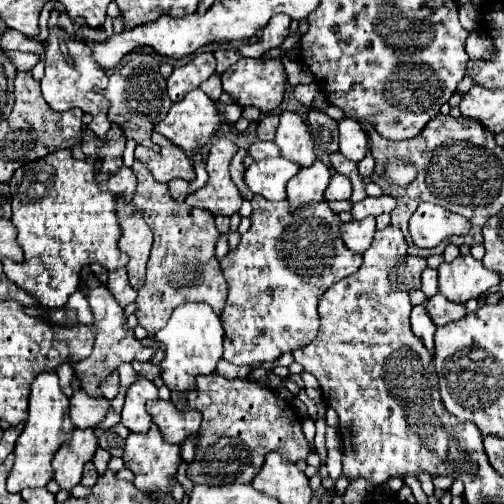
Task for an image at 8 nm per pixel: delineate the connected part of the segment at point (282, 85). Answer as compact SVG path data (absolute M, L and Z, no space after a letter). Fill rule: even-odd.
M240 58L234 66L230 66L222 74L222 86L224 92L234 96L238 100L238 106L258 106L264 114L274 112L286 92L286 70L280 58Z

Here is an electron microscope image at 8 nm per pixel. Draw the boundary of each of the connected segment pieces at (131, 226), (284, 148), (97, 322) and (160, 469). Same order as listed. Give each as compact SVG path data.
M124 198L116 200L116 216L122 228L118 248L130 256L130 262L126 266L128 280L130 280L130 286L138 290L144 284L146 262L152 248L152 230L148 228L140 212L134 210L132 204L126 204Z
M294 112L280 114L280 126L276 130L274 142L280 148L280 156L296 162L300 168L310 166L316 160L314 142L308 132L306 122Z
M90 276L88 278L88 292L86 292L86 298L90 302L90 308L94 312L94 326L96 326L96 344L94 344L94 350L90 354L90 358L82 360L82 362L76 362L74 364L74 370L76 370L76 376L82 380L82 388L88 392L88 394L98 394L98 386L100 382L112 374L122 362L148 362L152 356L154 356L154 350L152 348L146 348L142 346L142 342L134 336L134 330L126 324L126 314L124 314L124 308L114 300L114 296L110 294L110 290L106 288L106 284L102 284L96 276Z
M154 424L150 428L150 432L146 432L146 434L130 434L126 438L122 460L124 460L124 466L134 472L134 486L138 490L170 494L170 480L176 478L176 470L180 466L180 446L164 442L158 426Z

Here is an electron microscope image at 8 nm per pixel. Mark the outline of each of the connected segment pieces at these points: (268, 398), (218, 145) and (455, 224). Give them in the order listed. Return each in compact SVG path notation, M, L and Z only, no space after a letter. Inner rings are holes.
M216 372L198 376L196 384L196 390L172 392L170 398L170 402L178 410L198 410L202 414L196 458L188 466L188 478L194 484L250 484L252 478L260 472L268 452L278 452L290 462L304 460L308 456L308 442L302 434L300 418L294 404L284 402L272 388L260 382L224 378Z
M218 138L208 152L206 170L208 184L198 192L186 198L186 204L192 208L210 210L214 216L232 216L242 206L242 196L234 182L230 180L230 160L238 152L238 146L228 138Z
M428 202L420 204L410 218L412 242L420 248L434 248L446 236L452 234L464 236L468 234L468 230L470 230L470 220Z

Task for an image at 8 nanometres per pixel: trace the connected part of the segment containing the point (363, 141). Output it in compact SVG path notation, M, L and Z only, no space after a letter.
M344 118L338 122L338 130L340 130L340 152L348 156L352 162L360 162L368 152L368 136L362 130L362 126L352 118Z

